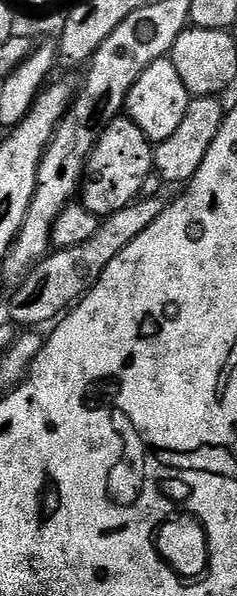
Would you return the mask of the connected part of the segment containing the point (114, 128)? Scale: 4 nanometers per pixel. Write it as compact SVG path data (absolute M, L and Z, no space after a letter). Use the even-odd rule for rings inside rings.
M118 117L105 127L105 132L97 139L97 144L89 159L85 163L85 173L79 184L79 201L91 213L99 217L114 215L119 209L123 209L129 203L138 202L142 194L144 182L147 175L153 169L153 149L154 144L150 143L149 138L127 117Z

